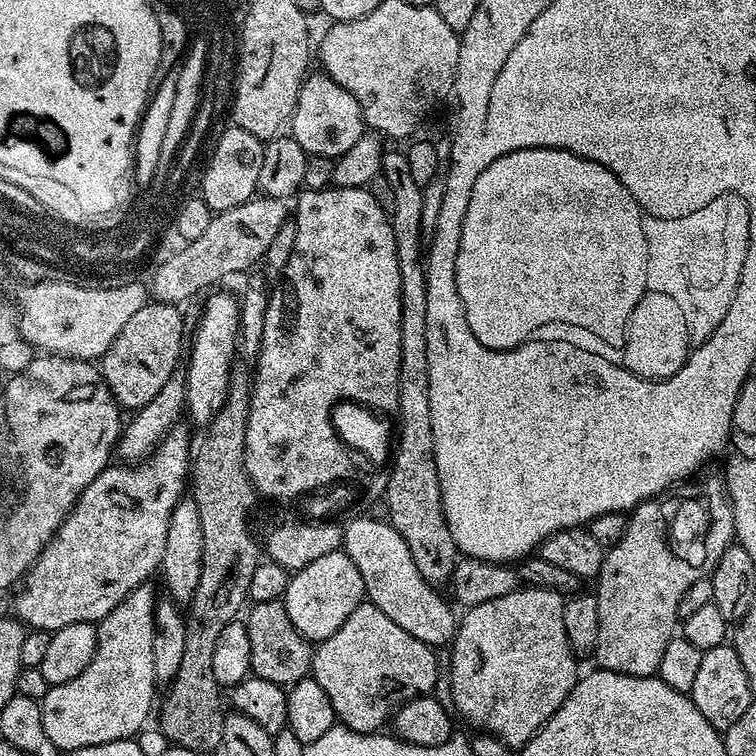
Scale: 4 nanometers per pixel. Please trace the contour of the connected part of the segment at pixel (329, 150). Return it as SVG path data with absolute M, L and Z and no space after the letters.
M316 70L305 76L304 84L296 99L296 109L292 111L290 134L309 156L337 157L346 154L358 138L366 135L364 115L350 90L342 90L334 78Z

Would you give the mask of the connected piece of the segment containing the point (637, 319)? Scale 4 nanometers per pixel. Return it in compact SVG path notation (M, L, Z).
M661 291L645 292L628 320L620 362L635 376L646 380L665 380L678 372L688 360L692 343L686 320L674 298Z

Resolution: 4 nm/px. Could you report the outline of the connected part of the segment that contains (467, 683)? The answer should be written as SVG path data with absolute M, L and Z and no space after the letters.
M521 586L502 598L482 602L467 609L459 617L456 635L452 638L452 704L460 716L476 730L497 736L513 750L524 747L528 741L566 702L570 690L578 679L578 657L566 638L566 625L562 623L565 597L549 588Z

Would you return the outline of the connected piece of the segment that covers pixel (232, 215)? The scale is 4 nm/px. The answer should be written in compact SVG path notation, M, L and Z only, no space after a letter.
M263 194L234 206L234 210L217 212L210 226L199 238L187 241L169 260L160 264L152 276L150 292L161 304L184 306L191 296L207 293L219 280L244 272L263 261L270 242L277 237L278 230L290 220L290 208L285 201L275 200Z

